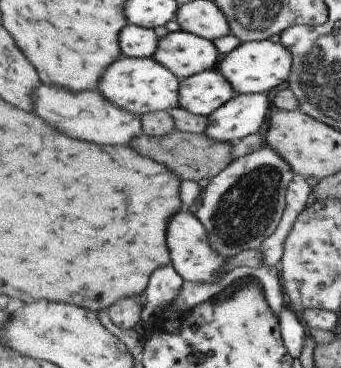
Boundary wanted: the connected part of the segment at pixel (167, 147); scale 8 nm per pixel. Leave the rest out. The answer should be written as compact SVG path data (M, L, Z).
M174 130L171 134L163 138L157 138L142 134L132 143L142 155L154 157L156 161L162 161L172 173L177 173L178 177L184 180L202 181L207 178L209 181L218 176L225 168L233 162L234 143L211 140L207 134L192 134Z

